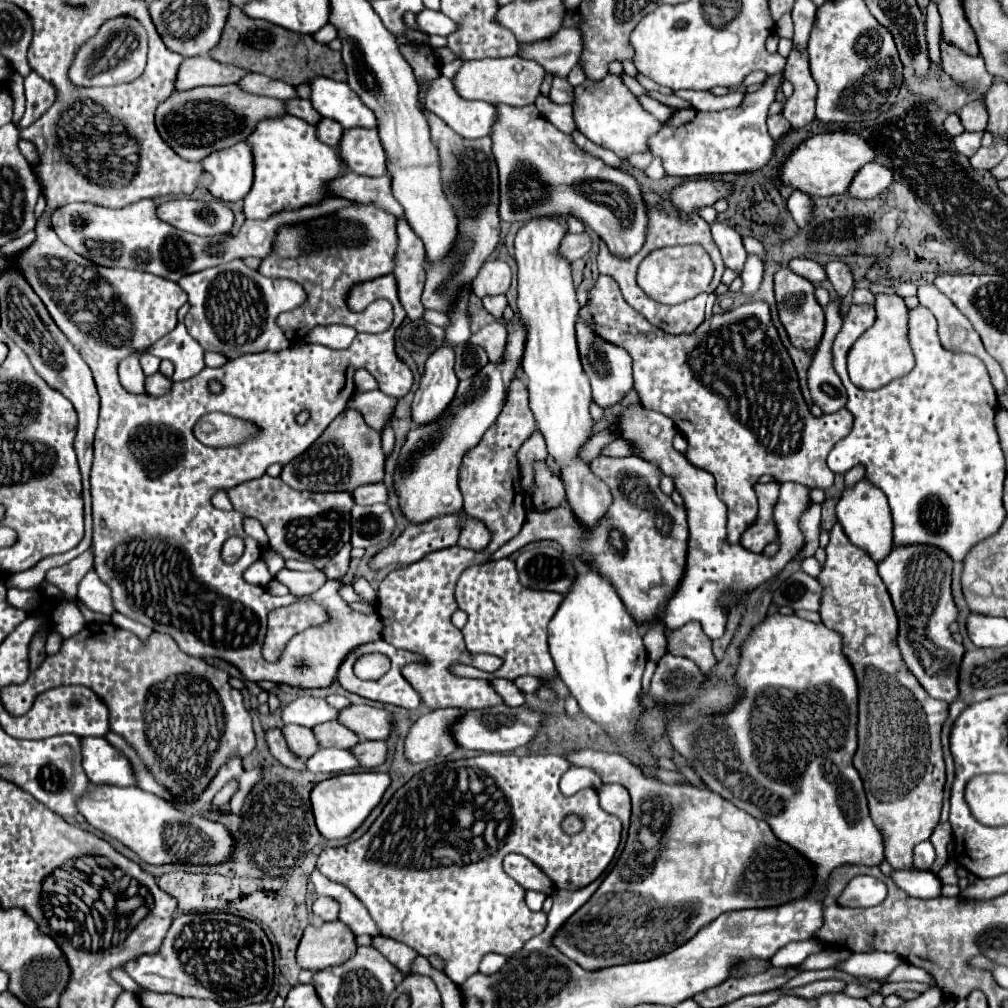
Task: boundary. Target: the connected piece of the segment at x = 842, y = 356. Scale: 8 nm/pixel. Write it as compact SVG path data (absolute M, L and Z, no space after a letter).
M852 304L844 318L844 324L842 324L842 330L838 332L836 340L834 340L834 370L836 374L840 376L846 392L848 392L848 402L846 402L846 408L854 414L854 428L852 432L842 438L834 448L832 452L828 454L828 468L832 472L848 472L852 466L856 464L864 464L866 466L866 476L868 480L872 480L872 484L876 484L888 498L888 506L890 506L890 514L892 514L892 524L894 524L894 532L892 532L892 538L894 538L894 544L932 544L932 546L938 546L938 548L944 548L944 552L948 552L952 556L954 562L962 562L966 558L966 554L972 550L972 546L976 546L980 540L984 540L986 536L992 536L1000 524L1004 522L1004 516L1006 516L1006 510L1002 506L1002 482L1004 482L1004 452L1000 448L1000 442L998 442L998 434L996 434L996 428L994 428L994 414L996 414L996 408L998 408L998 398L994 400L994 388L988 380L988 370L984 368L984 364L972 356L972 354L964 354L964 352L950 352L950 350L944 350L938 336L936 336L936 320L932 316L932 312L928 312L924 306L918 306L916 310L910 310L910 346L912 346L912 352L916 356L916 366L910 374L906 374L904 378L898 378L898 380L892 380L888 382L886 386L878 388L878 390L862 390L862 388L856 388L850 378L848 378L848 370L846 370L846 354L848 350L852 348L852 344L872 326L872 322L876 320L876 312L872 306L855 305Z

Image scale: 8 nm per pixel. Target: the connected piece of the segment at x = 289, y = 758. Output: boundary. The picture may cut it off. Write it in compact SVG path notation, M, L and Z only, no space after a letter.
M266 730L266 742L270 746L270 752L272 756L286 768L292 768L292 770L306 770L306 760L304 758L298 758L288 746L286 746L286 740L284 740L284 734L282 730Z

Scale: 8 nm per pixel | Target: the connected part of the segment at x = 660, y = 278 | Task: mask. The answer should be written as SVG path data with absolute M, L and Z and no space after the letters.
M692 244L662 248L660 252L652 252L650 256L646 256L637 272L637 282L644 291L657 293L657 299L661 303L675 305L705 292L713 275L714 264L708 252L702 246Z

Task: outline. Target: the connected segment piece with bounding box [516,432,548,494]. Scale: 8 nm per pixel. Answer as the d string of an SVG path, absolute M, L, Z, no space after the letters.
M534 432L516 452L516 460L520 466L520 486L530 494L530 488L534 486L534 464L544 462L548 458L548 452L544 448L544 438Z

